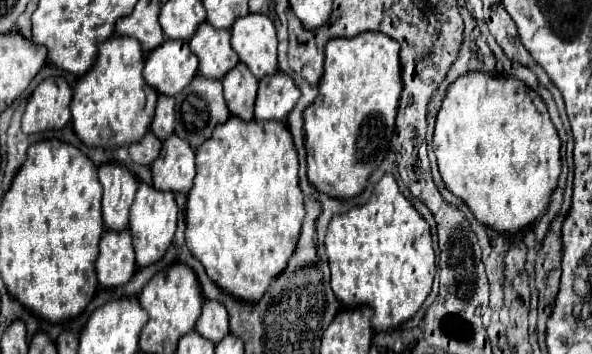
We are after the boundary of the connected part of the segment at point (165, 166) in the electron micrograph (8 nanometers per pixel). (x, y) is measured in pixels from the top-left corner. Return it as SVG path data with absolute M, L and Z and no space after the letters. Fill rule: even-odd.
M176 134L166 138L166 156L156 158L152 164L154 186L160 190L188 194L192 188L196 168L194 168L194 150L190 144Z

